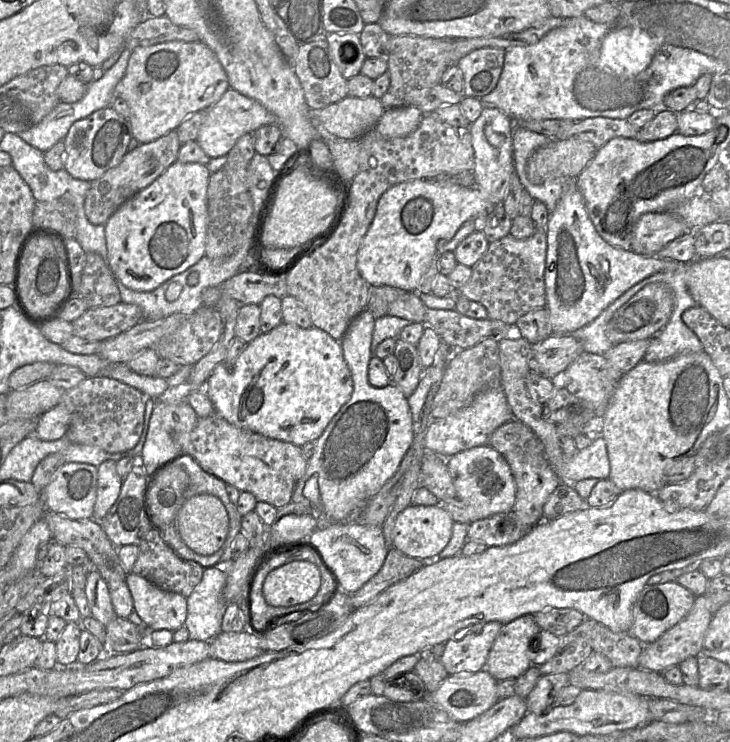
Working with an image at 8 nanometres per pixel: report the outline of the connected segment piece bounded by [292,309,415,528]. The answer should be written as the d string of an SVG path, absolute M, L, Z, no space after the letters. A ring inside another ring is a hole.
M365 309L351 321L343 338L340 341L343 349L343 355L344 355L345 361L347 362L347 365L352 373L354 390L348 402L346 402L341 407L338 413L332 418L330 423L327 425L322 435L316 440L315 451L313 455L307 460L307 467L306 467L305 474L298 481L292 495L293 503L303 504L305 506L311 506L316 510L317 513L320 513L323 516L323 518L320 518L320 523L318 523L318 528L326 528L325 526L322 526L322 525L328 525L331 523L346 522L347 520L349 520L350 514L357 507L364 507L364 504L371 497L376 495L382 489L382 487L387 483L387 481L391 479L392 476L396 473L403 458L408 452L415 436L414 429L413 429L412 414L411 414L408 398L403 394L401 389L396 385L394 385L393 383L390 383L388 386L383 388L374 387L369 383L369 363L372 358L371 342L373 337L375 320L376 319L372 316L372 314L367 309Z

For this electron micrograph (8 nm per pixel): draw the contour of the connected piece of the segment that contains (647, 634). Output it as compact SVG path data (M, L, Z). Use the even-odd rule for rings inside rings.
M675 580L658 585L645 585L633 607L633 624L630 634L642 645L658 640L667 630L682 621L692 609L696 597Z

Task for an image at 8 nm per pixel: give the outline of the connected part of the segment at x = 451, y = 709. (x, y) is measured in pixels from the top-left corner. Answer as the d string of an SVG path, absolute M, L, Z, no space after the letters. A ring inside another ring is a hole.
M485 669L470 674L448 675L428 698L452 719L465 723L498 701L497 682Z

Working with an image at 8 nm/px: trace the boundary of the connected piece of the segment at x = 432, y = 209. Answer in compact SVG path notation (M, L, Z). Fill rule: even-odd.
M417 179L397 184L383 193L378 201L374 219L358 250L357 269L369 286L390 286L409 293L418 292L420 280L433 258L439 255L439 249L454 237L466 221L479 222L494 207L477 187L468 188L436 179Z

